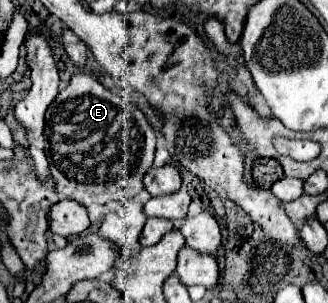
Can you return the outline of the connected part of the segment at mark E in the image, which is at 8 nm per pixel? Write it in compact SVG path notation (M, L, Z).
M79 72L71 78L69 86L57 94L45 114L45 154L55 178L55 188L61 198L71 198L89 204L107 204L111 200L127 200L143 190L143 176L153 166L155 130L149 126L145 114L129 100L115 96L93 74Z

